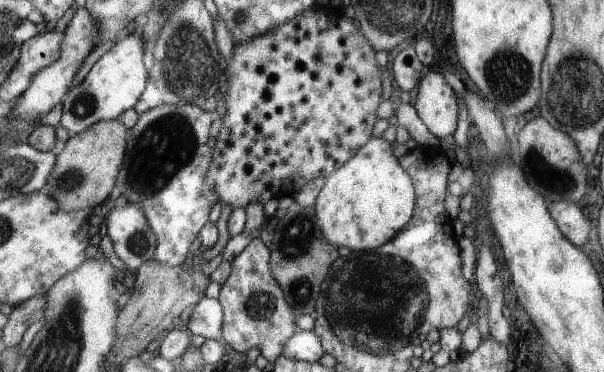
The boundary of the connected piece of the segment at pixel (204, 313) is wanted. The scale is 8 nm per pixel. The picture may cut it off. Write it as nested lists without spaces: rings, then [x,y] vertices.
[[[203,296],[194,306],[186,329],[191,335],[201,335],[206,340],[222,342],[223,308],[217,298]]]

